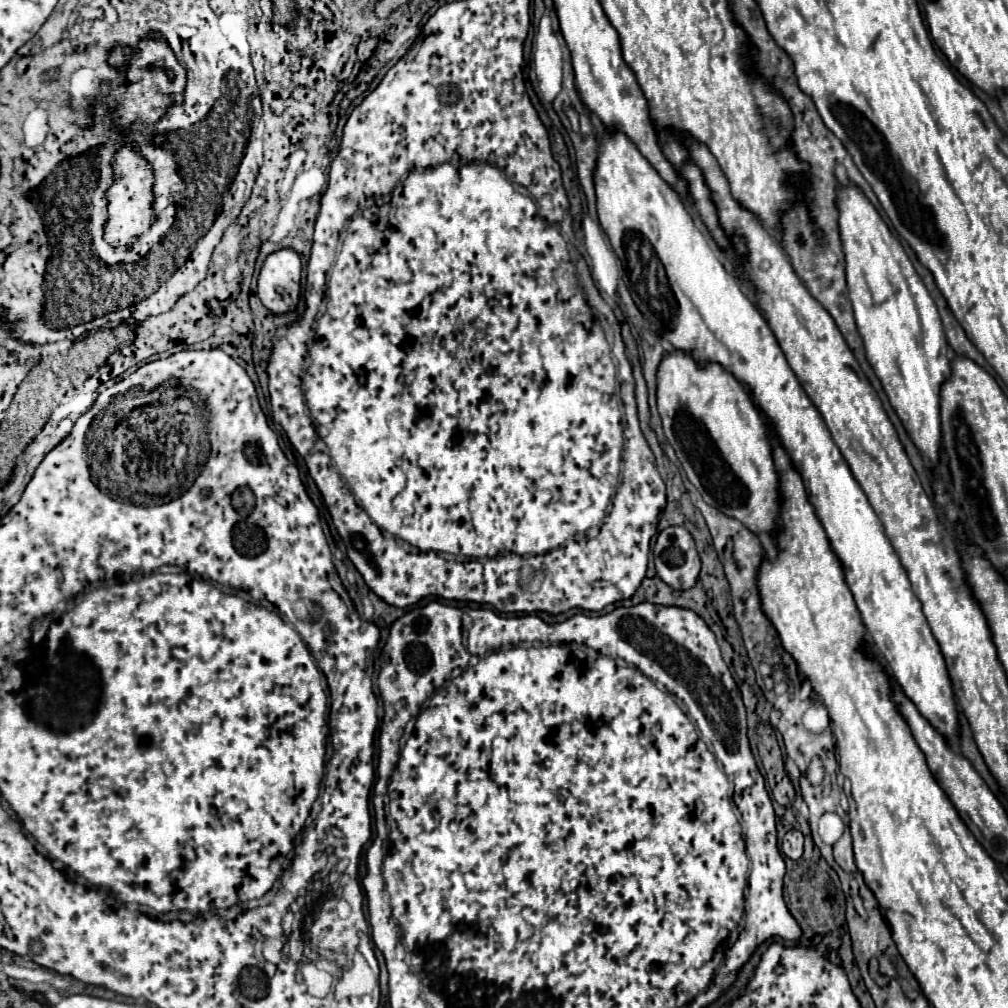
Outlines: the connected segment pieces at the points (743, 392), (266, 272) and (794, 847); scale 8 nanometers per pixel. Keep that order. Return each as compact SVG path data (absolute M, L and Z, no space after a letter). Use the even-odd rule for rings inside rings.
M669 351L657 369L657 409L663 421L663 431L671 447L675 449L687 479L701 493L705 503L717 507L729 517L739 519L753 533L775 533L775 521L779 515L777 471L771 457L771 439L763 425L755 403L741 381L735 379L723 365L705 363L699 365L689 351Z
M279 249L267 255L261 265L257 295L263 305L277 313L293 309L299 301L301 259L293 249Z
M787 831L787 835L783 837L783 845L781 845L781 851L789 857L789 859L793 859L793 861L797 861L801 855L803 855L803 835L799 833L799 831Z

